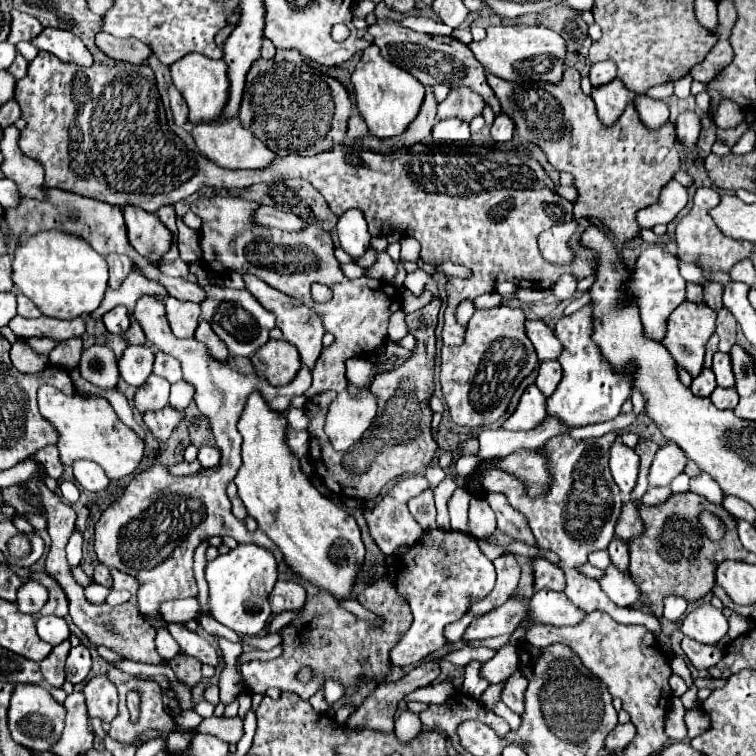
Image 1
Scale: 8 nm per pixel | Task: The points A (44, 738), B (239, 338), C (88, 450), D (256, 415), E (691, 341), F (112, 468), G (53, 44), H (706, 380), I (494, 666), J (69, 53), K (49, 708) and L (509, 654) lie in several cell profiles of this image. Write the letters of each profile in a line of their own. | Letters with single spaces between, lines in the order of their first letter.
A K
B
C F
D
E
G J
H
I L

